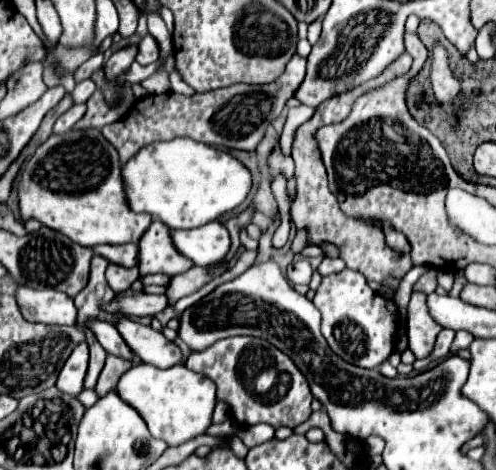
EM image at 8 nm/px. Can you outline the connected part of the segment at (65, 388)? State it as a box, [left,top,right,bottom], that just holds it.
[57,343,89,395]

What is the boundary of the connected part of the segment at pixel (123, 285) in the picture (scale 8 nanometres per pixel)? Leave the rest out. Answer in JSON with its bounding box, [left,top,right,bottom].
[107,263,139,293]

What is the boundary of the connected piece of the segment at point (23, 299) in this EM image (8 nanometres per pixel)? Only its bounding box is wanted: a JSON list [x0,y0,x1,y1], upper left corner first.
[17,287,77,325]

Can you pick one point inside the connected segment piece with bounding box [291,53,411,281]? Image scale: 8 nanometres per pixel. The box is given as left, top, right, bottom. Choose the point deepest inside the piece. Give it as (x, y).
(363, 248)

